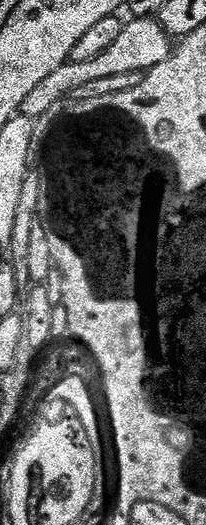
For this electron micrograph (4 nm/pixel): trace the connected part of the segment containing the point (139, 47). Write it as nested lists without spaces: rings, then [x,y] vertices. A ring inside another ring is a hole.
[[[152,17],[126,20],[119,39],[108,51],[103,51],[103,55],[99,55],[99,59],[87,63],[75,63],[68,60],[63,67],[51,71],[51,75],[47,75],[47,79],[43,79],[43,83],[38,83],[27,94],[27,99],[23,99],[19,110],[20,116],[36,119],[47,111],[57,109],[60,101],[64,102],[71,91],[84,87],[87,83],[96,83],[99,79],[107,79],[110,75],[124,75],[127,71],[139,71],[146,74],[150,69],[159,67],[159,63],[163,63],[163,59],[167,59],[170,52],[171,39],[165,34],[165,28],[161,25],[160,20]]]

